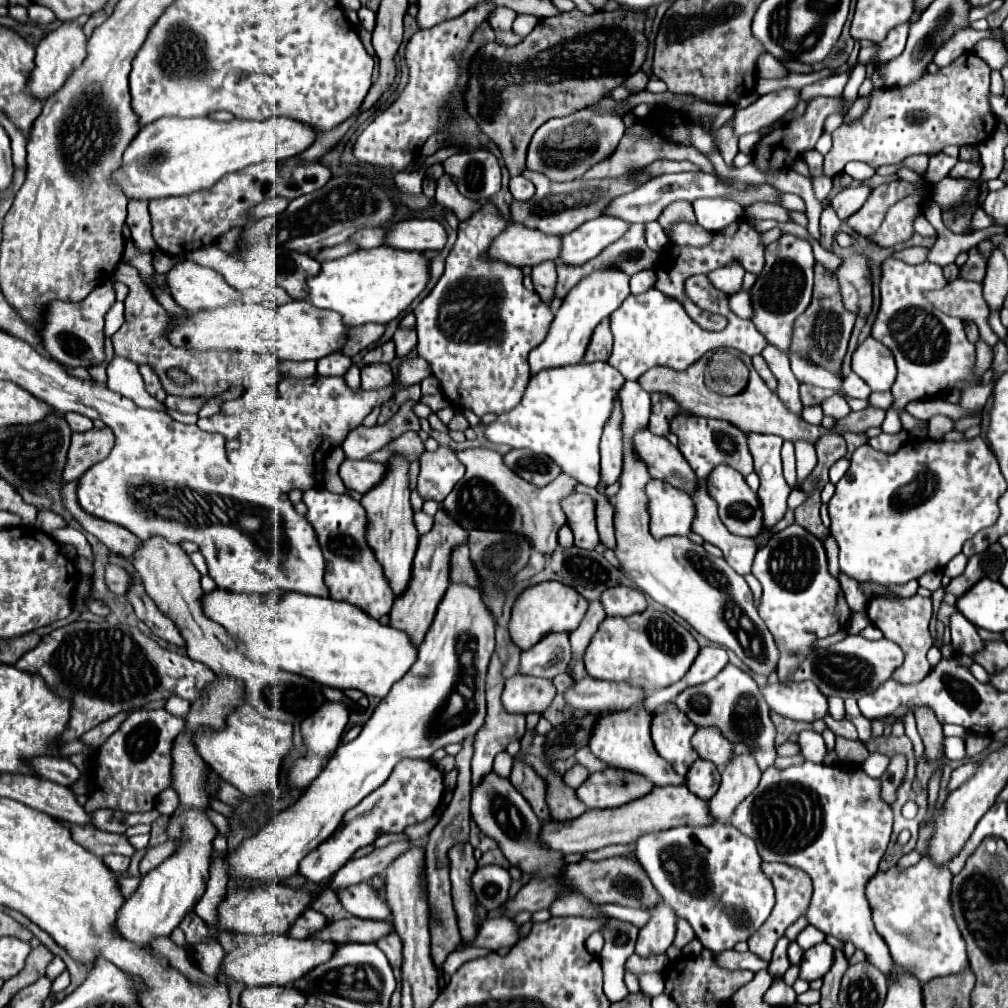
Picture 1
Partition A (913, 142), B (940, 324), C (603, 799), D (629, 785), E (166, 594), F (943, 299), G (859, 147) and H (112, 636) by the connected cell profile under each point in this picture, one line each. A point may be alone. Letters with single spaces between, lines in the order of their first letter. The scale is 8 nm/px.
A G
B
C D
E
F
H

